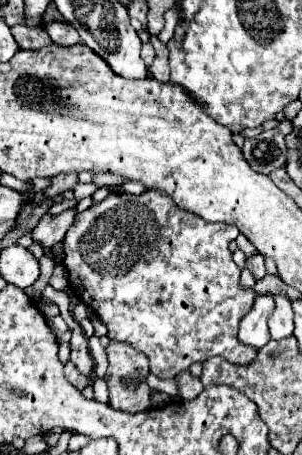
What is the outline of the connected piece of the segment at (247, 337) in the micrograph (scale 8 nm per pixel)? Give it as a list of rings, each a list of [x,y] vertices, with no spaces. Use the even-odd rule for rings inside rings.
[[[273,294],[257,296],[253,308],[241,320],[239,342],[247,344],[247,346],[255,346],[255,348],[265,346],[271,340],[269,328],[267,328],[267,316],[271,310],[273,310]]]

